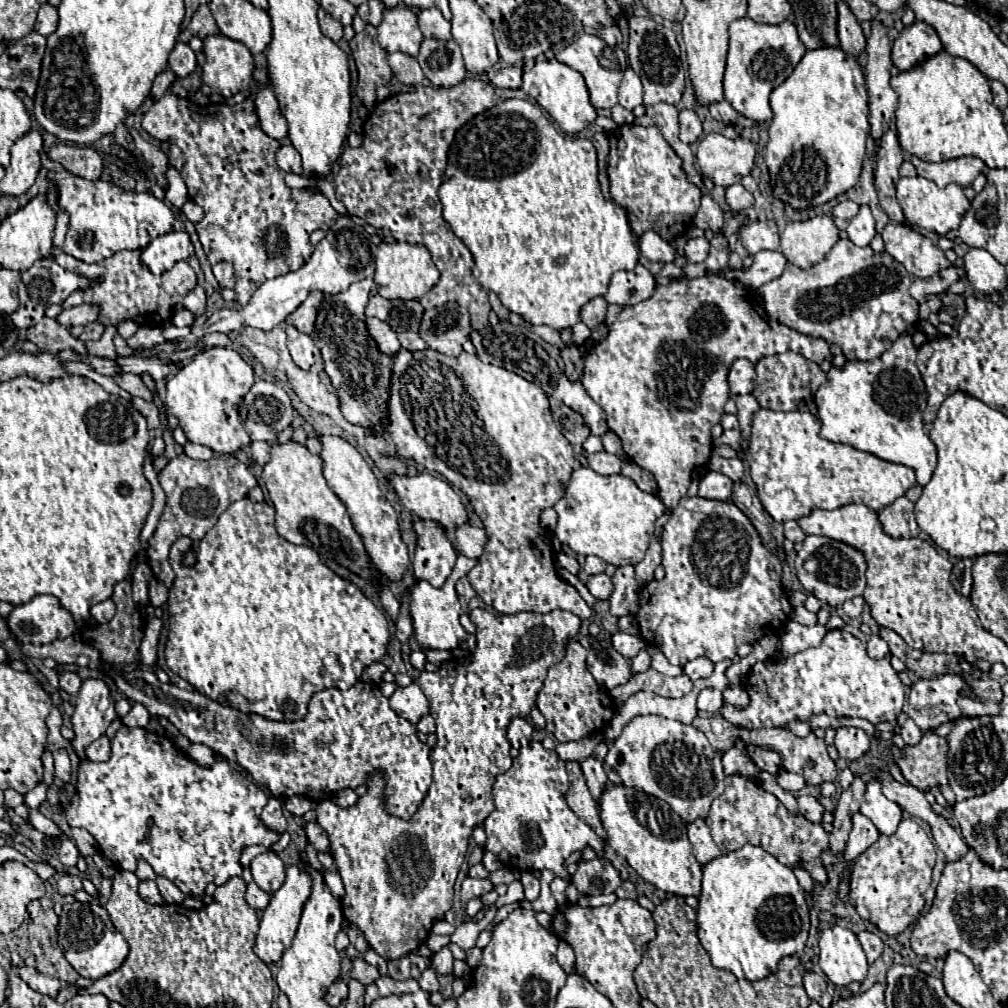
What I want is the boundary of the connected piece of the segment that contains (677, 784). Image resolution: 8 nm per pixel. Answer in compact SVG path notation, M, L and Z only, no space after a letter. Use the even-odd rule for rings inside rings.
M637 716L609 748L603 768L611 784L623 784L665 800L683 822L707 818L711 800L723 794L725 774L709 740L693 726L663 716Z

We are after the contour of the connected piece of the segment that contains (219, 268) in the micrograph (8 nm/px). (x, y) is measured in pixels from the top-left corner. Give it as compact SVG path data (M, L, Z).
M217 262L217 264L213 266L213 274L215 274L217 282L221 284L221 288L233 288L233 286L235 286L235 274L233 274L231 264L227 264L227 262Z

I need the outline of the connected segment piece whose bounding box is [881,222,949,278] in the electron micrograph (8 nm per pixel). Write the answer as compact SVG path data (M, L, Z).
M889 222L883 232L885 250L905 266L905 270L917 278L931 278L939 270L949 266L943 250L927 236L909 228L907 224Z

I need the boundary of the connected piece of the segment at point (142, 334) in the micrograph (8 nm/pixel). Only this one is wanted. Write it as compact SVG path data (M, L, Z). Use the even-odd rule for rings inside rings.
M141 326L129 340L127 344L135 350L135 348L153 348L157 344L163 344L167 342L163 336L161 336L161 330L159 328L147 328L147 326Z

